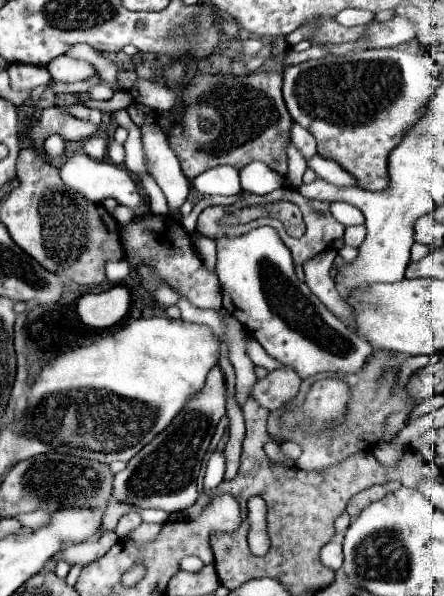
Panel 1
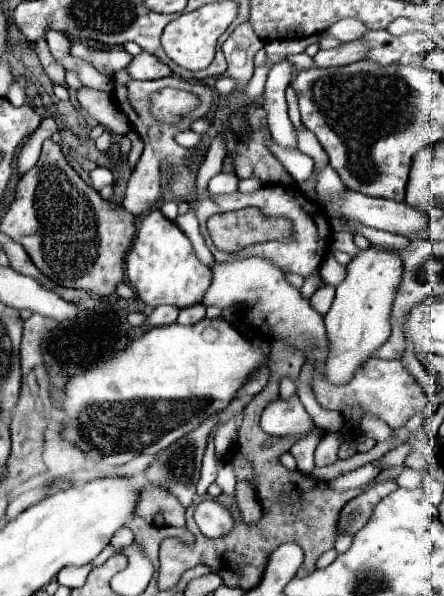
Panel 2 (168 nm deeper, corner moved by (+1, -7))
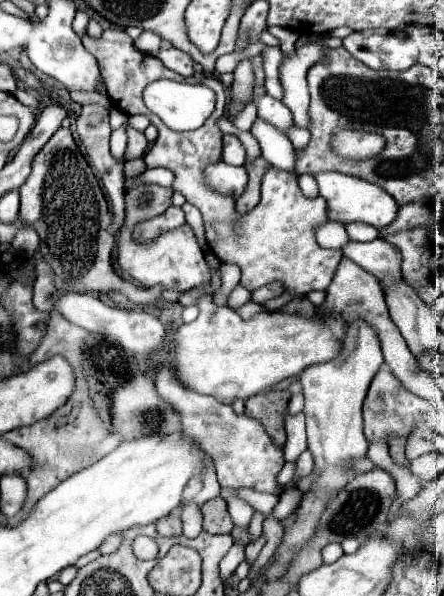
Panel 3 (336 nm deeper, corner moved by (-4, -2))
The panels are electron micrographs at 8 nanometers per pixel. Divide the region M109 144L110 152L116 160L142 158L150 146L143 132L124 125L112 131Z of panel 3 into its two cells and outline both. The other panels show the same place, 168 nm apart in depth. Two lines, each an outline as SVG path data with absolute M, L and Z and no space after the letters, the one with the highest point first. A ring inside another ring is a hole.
M122 125L112 131L110 138L110 152L116 160L123 160L125 158L125 149L128 143L127 126Z
M127 126L127 136L128 143L125 149L125 158L124 160L133 160L138 157L142 158L147 148L149 148L150 143L147 138L144 136L144 133L141 131L137 131L130 126Z

